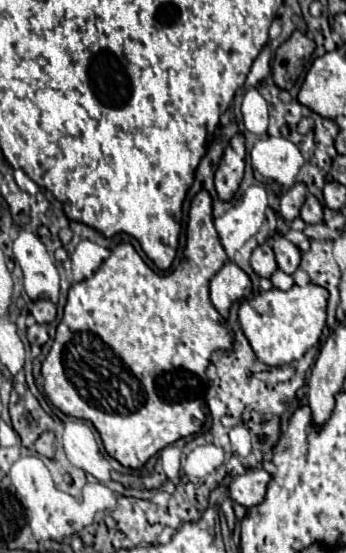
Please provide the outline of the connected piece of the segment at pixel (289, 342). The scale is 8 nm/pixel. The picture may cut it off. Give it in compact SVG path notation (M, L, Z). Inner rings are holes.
M309 283L305 287L293 285L289 291L273 287L271 291L263 291L253 299L241 301L239 323L257 359L271 367L301 359L305 351L309 351L321 337L321 331L325 327L327 297L327 289Z

